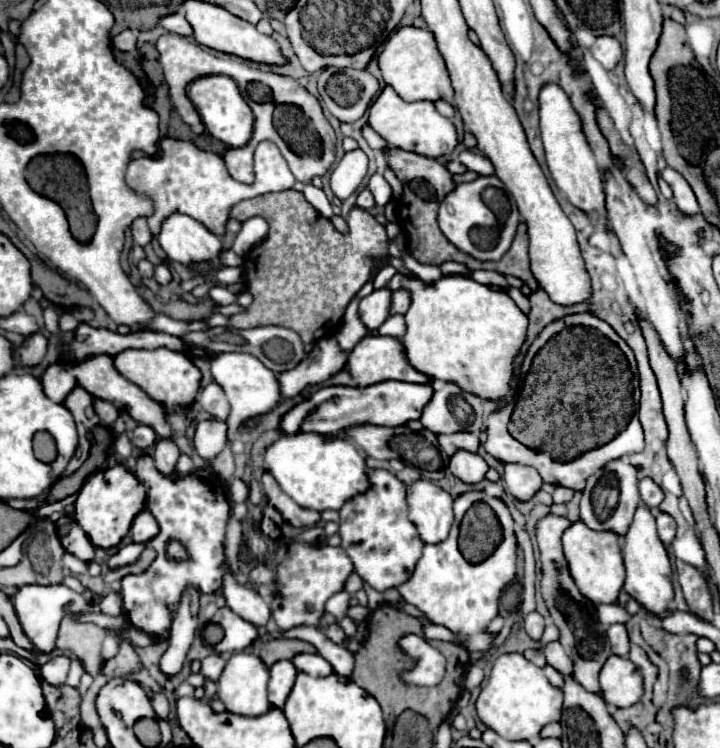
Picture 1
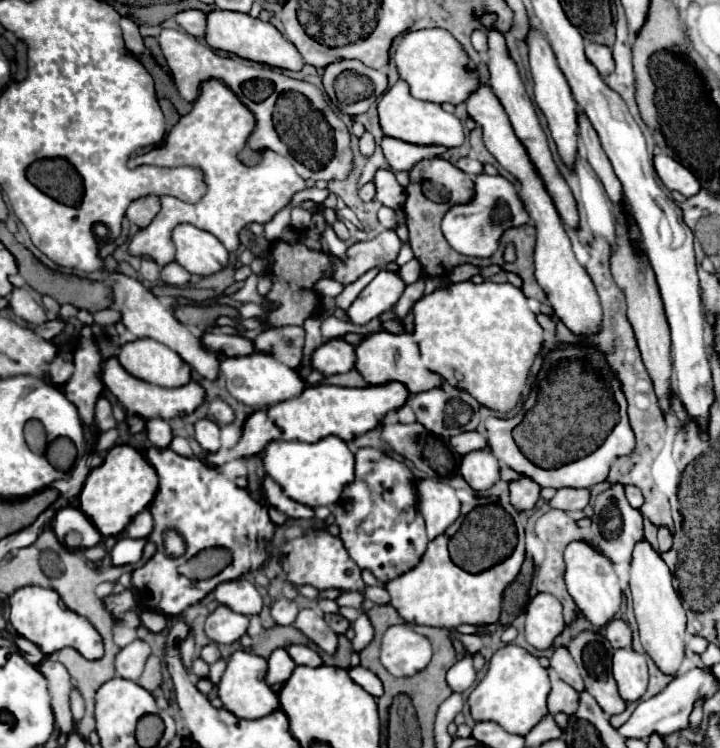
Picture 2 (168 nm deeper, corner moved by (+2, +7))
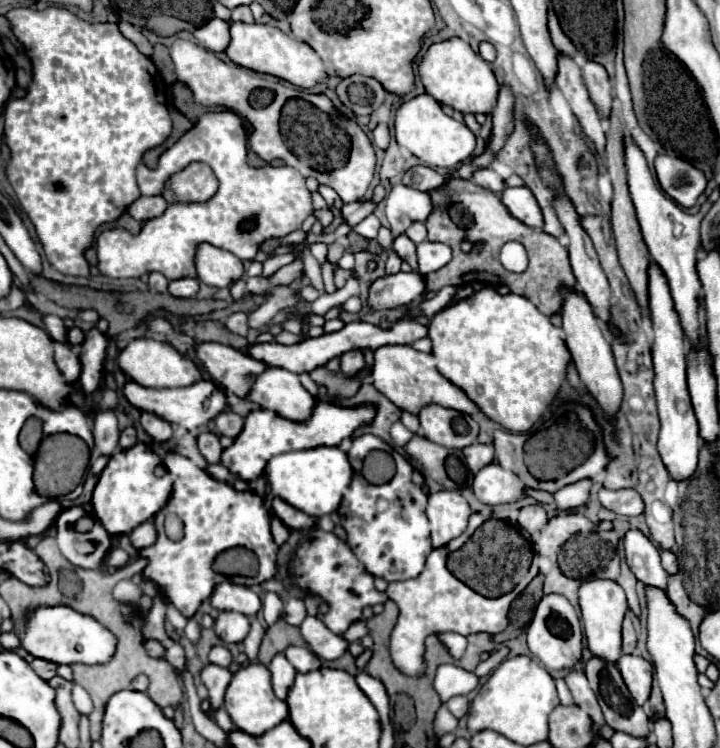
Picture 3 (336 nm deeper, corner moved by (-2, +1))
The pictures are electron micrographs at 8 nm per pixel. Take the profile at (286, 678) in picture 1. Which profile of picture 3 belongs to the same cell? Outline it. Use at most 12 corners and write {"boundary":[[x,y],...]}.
{"boundary":[[283,653],[273,657],[269,671],[273,691],[285,699],[293,685],[295,667]]}

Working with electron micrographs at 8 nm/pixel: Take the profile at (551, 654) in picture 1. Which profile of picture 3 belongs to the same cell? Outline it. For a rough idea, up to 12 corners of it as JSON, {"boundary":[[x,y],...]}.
{"boundary":[[571,669],[565,677],[575,703],[593,723],[605,725],[597,697],[585,673]]}

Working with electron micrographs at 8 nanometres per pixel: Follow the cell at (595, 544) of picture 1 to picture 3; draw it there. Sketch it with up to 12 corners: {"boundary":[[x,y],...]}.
{"boundary":[[611,579],[579,585],[591,653],[617,661],[627,611]]}

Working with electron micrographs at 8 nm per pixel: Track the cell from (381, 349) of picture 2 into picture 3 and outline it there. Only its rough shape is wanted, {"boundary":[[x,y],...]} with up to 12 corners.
{"boundary":[[411,345],[373,353],[371,383],[399,409],[475,403]]}

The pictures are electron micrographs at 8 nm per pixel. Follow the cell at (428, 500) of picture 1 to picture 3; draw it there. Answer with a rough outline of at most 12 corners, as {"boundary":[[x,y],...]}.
{"boundary":[[457,491],[429,495],[433,547],[467,529],[469,503]]}

